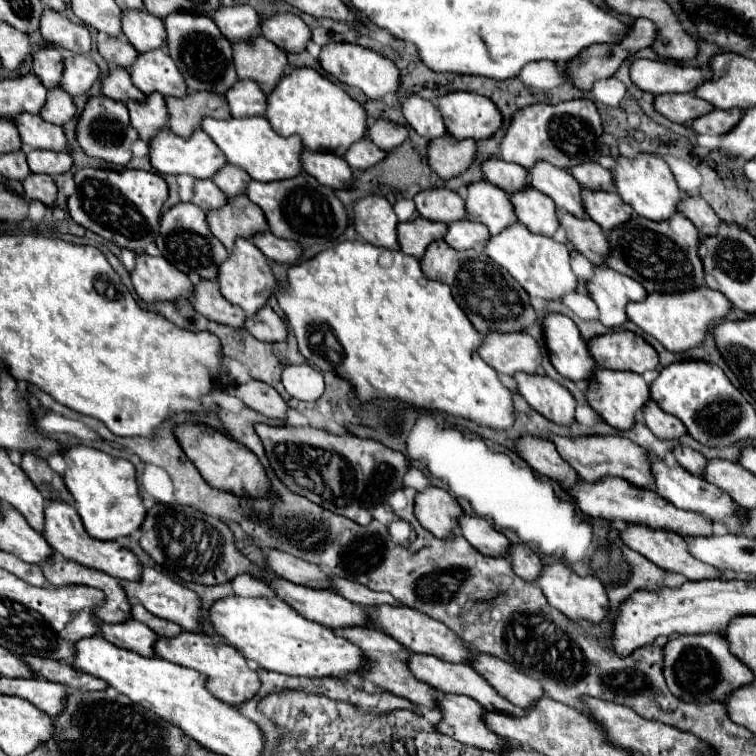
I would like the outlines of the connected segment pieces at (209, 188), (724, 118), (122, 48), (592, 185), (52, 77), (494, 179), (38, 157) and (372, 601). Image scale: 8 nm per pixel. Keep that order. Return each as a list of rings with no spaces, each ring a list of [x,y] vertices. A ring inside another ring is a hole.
[[[195,179],[195,189],[193,189],[193,199],[195,205],[199,205],[201,209],[217,209],[223,207],[227,197],[223,195],[223,191],[219,191],[219,187],[209,181],[209,179]]]
[[[715,109],[699,119],[695,119],[691,123],[691,127],[697,131],[697,133],[709,133],[709,135],[725,135],[727,131],[731,131],[731,127],[735,127],[735,123],[739,123],[741,119],[741,111],[739,109],[731,109],[731,111],[721,111],[721,109]]]
[[[107,37],[97,43],[97,49],[107,63],[115,63],[121,67],[129,67],[137,57],[135,47],[131,47],[131,43],[127,43],[123,37]]]
[[[581,163],[571,167],[571,175],[587,189],[593,191],[613,191],[611,171],[603,169],[599,163]]]
[[[41,47],[31,51],[33,57],[33,73],[43,81],[47,89],[59,87],[63,75],[63,57],[53,47]]]
[[[489,157],[481,163],[481,171],[483,171],[483,177],[487,181],[491,181],[493,185],[501,187],[505,193],[515,193],[519,191],[521,187],[527,187],[529,185],[529,173],[525,167],[517,165],[517,163],[507,163],[499,157]]]
[[[29,151],[27,163],[33,173],[47,173],[47,175],[61,175],[71,169],[73,159],[69,153],[55,153],[55,151]]]
[[[331,577],[331,587],[335,587],[335,591],[339,595],[343,595],[345,599],[369,609],[369,607],[377,607],[377,605],[401,605],[393,595],[389,593],[377,593],[371,591],[367,587],[363,587],[361,583],[349,581],[349,579],[339,579],[339,577]]]

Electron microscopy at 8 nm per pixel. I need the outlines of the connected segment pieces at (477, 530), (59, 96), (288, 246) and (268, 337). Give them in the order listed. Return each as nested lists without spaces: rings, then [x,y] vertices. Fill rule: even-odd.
[[[463,513],[459,517],[459,527],[461,527],[463,537],[467,537],[467,541],[477,551],[485,555],[507,555],[509,539],[503,533],[495,531],[483,517]]]
[[[61,87],[59,91],[49,91],[47,93],[47,103],[41,107],[39,115],[55,125],[63,125],[69,119],[73,119],[77,115],[75,111],[75,103],[71,99],[71,95],[67,95]]]
[[[269,231],[251,235],[251,241],[253,241],[253,245],[255,245],[265,257],[269,257],[269,259],[273,259],[273,261],[277,261],[277,263],[291,265],[291,263],[295,263],[295,261],[301,257],[301,247],[299,247],[299,243],[289,241],[289,239],[279,239],[279,237],[271,235]]]
[[[261,307],[261,311],[257,311],[253,317],[247,319],[247,327],[245,327],[253,337],[261,339],[261,341],[283,341],[287,337],[287,327],[283,323],[283,319],[269,307]]]

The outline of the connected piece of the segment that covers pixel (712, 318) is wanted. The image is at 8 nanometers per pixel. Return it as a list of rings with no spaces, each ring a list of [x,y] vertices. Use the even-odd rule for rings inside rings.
[[[697,287],[695,291],[685,291],[679,295],[647,295],[643,301],[627,305],[627,317],[639,325],[645,333],[653,335],[667,351],[687,351],[701,345],[709,331],[709,323],[719,323],[729,313],[731,303],[723,293]]]

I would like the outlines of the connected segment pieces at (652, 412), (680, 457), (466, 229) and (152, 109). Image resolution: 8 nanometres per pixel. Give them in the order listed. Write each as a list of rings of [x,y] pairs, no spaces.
[[[651,399],[647,401],[647,405],[643,405],[643,419],[645,419],[645,425],[659,437],[659,439],[679,439],[681,435],[687,433],[685,425],[665,413],[659,405],[655,405]]]
[[[677,445],[673,449],[673,455],[679,461],[679,465],[685,467],[689,473],[693,473],[693,475],[701,475],[703,473],[707,459],[701,453],[697,453],[695,449],[691,449],[687,445]]]
[[[461,219],[447,225],[445,243],[449,243],[453,249],[475,249],[481,247],[489,239],[487,227],[483,223],[475,223],[469,219]]]
[[[145,95],[143,103],[129,99],[125,105],[131,115],[131,125],[139,131],[139,137],[143,141],[149,141],[159,129],[167,127],[169,113],[163,95]]]

